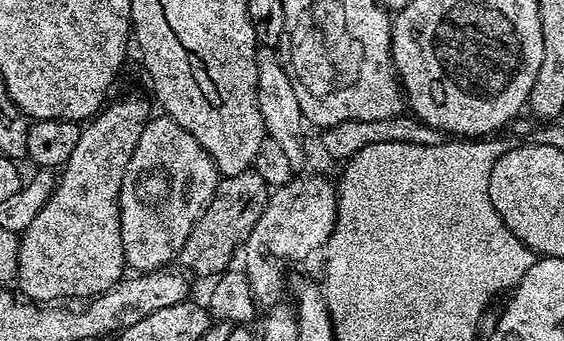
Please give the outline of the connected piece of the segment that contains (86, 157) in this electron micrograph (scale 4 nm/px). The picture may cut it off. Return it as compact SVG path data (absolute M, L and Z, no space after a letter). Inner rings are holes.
M127 96L124 100L112 99L94 118L86 121L82 125L79 137L77 138L77 146L73 149L73 154L69 154L69 162L63 165L57 176L55 189L51 192L51 196L45 202L45 206L41 206L41 212L37 214L37 218L33 218L33 222L29 222L29 226L21 234L19 242L19 275L17 277L18 291L24 292L26 299L31 302L63 302L66 296L83 296L82 298L90 298L99 296L105 290L109 290L118 280L124 279L125 261L123 259L123 247L121 246L121 214L119 213L119 195L121 194L121 186L125 178L125 170L129 166L129 158L133 158L133 150L137 150L137 141L141 138L141 130L145 130L147 121L153 115L153 104L150 99L142 100L139 96Z

